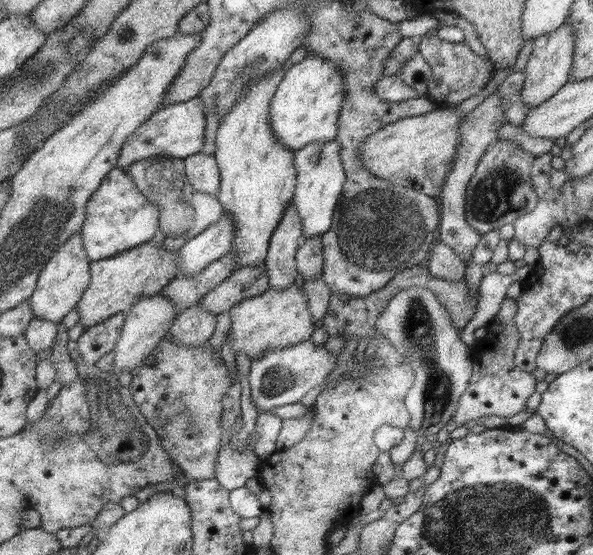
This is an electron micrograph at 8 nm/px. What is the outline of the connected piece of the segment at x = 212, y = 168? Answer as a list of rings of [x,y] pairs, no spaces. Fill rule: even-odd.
[[[195,153],[180,160],[189,185],[196,192],[217,197],[219,191],[219,171],[212,154]]]

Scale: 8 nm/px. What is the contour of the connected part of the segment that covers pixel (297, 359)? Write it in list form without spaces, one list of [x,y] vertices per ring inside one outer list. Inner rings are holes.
[[[312,340],[291,344],[285,348],[275,348],[265,352],[261,358],[251,360],[248,383],[250,398],[259,410],[268,412],[276,406],[299,402],[309,388],[320,385],[337,365],[338,354],[332,355],[324,348],[325,344],[315,345]]]

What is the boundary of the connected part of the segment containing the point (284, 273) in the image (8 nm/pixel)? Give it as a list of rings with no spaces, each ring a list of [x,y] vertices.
[[[292,202],[286,206],[281,221],[269,237],[264,259],[269,288],[283,290],[293,284],[297,276],[295,254],[302,239],[300,221]]]

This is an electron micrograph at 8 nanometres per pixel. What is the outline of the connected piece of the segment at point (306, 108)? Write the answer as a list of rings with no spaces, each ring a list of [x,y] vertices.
[[[309,54],[300,62],[288,64],[271,101],[269,101],[269,128],[279,144],[295,152],[313,144],[329,142],[337,135],[339,109],[343,105],[343,74],[335,62]]]

